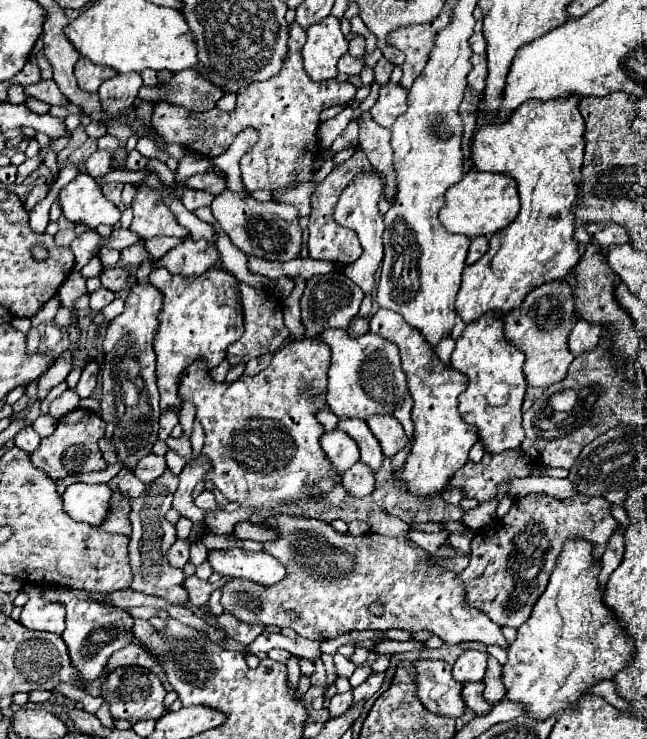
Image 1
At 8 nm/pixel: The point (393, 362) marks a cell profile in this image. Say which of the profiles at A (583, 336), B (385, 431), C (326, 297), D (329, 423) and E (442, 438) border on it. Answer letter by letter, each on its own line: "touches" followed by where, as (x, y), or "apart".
A: apart
B: touches (378, 413)
C: touches (330, 328)
D: touches (332, 412)
E: touches (398, 355)

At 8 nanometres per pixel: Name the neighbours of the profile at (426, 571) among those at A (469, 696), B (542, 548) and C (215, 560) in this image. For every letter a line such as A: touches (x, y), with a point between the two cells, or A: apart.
A: apart
B: touches (475, 607)
C: touches (258, 581)

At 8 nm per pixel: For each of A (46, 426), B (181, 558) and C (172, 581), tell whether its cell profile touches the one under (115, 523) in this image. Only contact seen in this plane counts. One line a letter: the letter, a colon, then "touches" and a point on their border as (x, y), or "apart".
A: apart
B: apart
C: touches (128, 517)

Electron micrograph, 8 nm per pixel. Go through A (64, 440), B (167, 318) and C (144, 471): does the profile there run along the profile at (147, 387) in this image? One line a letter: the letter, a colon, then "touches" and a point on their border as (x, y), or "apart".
A: touches (104, 423)
B: touches (153, 342)
C: touches (139, 460)

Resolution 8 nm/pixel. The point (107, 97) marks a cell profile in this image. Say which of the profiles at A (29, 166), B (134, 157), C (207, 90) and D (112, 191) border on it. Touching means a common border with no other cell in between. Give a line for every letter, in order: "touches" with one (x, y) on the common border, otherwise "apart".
A: apart
B: apart
C: touches (137, 93)
D: apart

